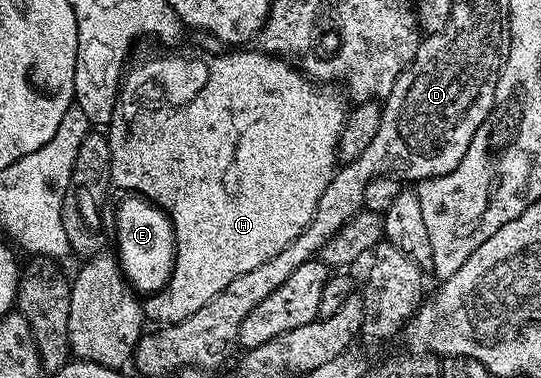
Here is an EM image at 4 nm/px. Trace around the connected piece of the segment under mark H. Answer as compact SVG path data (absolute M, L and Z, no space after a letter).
M261 50L222 51L226 52L220 53L219 56L213 56L210 52L198 52L195 56L158 56L155 60L146 60L143 64L136 65L134 69L131 67L121 81L118 104L114 107L108 125L113 187L123 188L123 193L141 196L165 209L174 227L177 248L170 281L158 292L147 295L144 300L145 319L155 320L155 325L158 326L179 324L184 318L196 314L200 306L212 302L212 298L216 298L216 294L220 294L224 286L228 286L228 282L240 278L240 274L248 274L248 270L256 270L256 266L264 266L268 258L276 258L276 254L280 254L280 250L291 244L312 222L318 209L320 194L328 190L328 182L332 182L336 165L339 163L338 139L348 115L348 104L345 99L342 101L340 97L333 96L329 87L311 80L289 59L272 56Z

